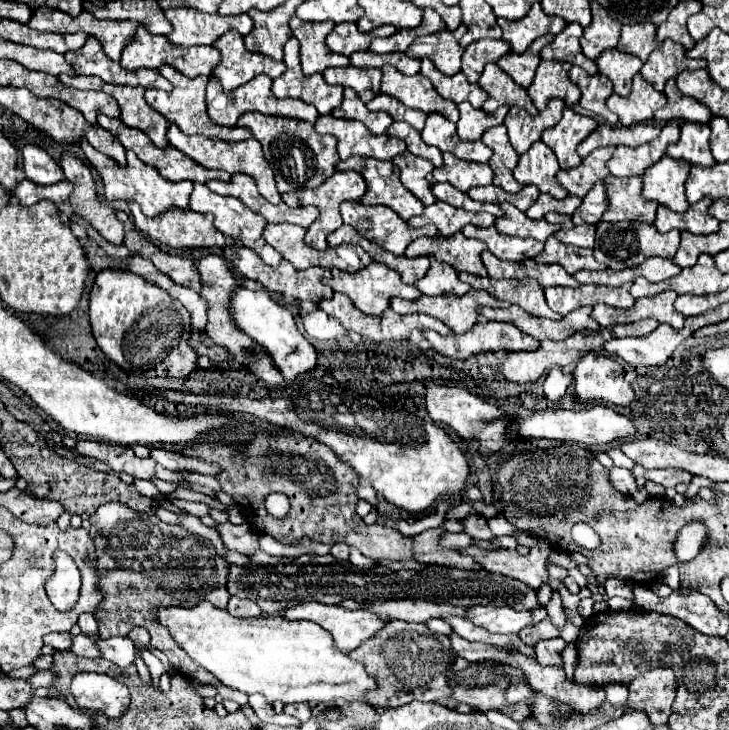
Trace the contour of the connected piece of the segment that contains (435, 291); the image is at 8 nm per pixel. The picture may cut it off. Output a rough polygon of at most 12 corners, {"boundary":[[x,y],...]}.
{"boundary":[[436,258],[430,270],[414,284],[422,294],[462,296],[470,284],[458,272]]}

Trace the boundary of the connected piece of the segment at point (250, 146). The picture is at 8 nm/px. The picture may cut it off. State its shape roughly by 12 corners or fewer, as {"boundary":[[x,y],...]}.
{"boundary":[[170,124],[170,146],[206,168],[248,174],[280,204],[274,172],[256,138],[186,136]]}

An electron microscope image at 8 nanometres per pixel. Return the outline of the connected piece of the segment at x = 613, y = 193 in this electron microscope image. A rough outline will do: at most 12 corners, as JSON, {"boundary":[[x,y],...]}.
{"boundary":[[608,176],[602,222],[656,218],[656,202],[640,196],[642,178]]}

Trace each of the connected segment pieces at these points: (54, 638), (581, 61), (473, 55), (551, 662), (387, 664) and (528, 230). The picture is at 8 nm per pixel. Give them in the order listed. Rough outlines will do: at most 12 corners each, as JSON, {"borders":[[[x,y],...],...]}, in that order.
{"borders":[[[68,632],[46,634],[44,644],[54,650],[68,650],[72,638]],[[568,24],[548,44],[542,60],[568,60],[588,74],[596,62],[580,50],[582,26]],[[476,40],[464,50],[462,72],[478,82],[488,62],[508,52],[506,40]],[[558,636],[534,644],[540,666],[562,668],[566,642]],[[392,620],[350,658],[370,706],[446,702],[448,636]],[[502,202],[496,230],[506,236],[544,242],[558,224],[530,220],[516,206]]]}

